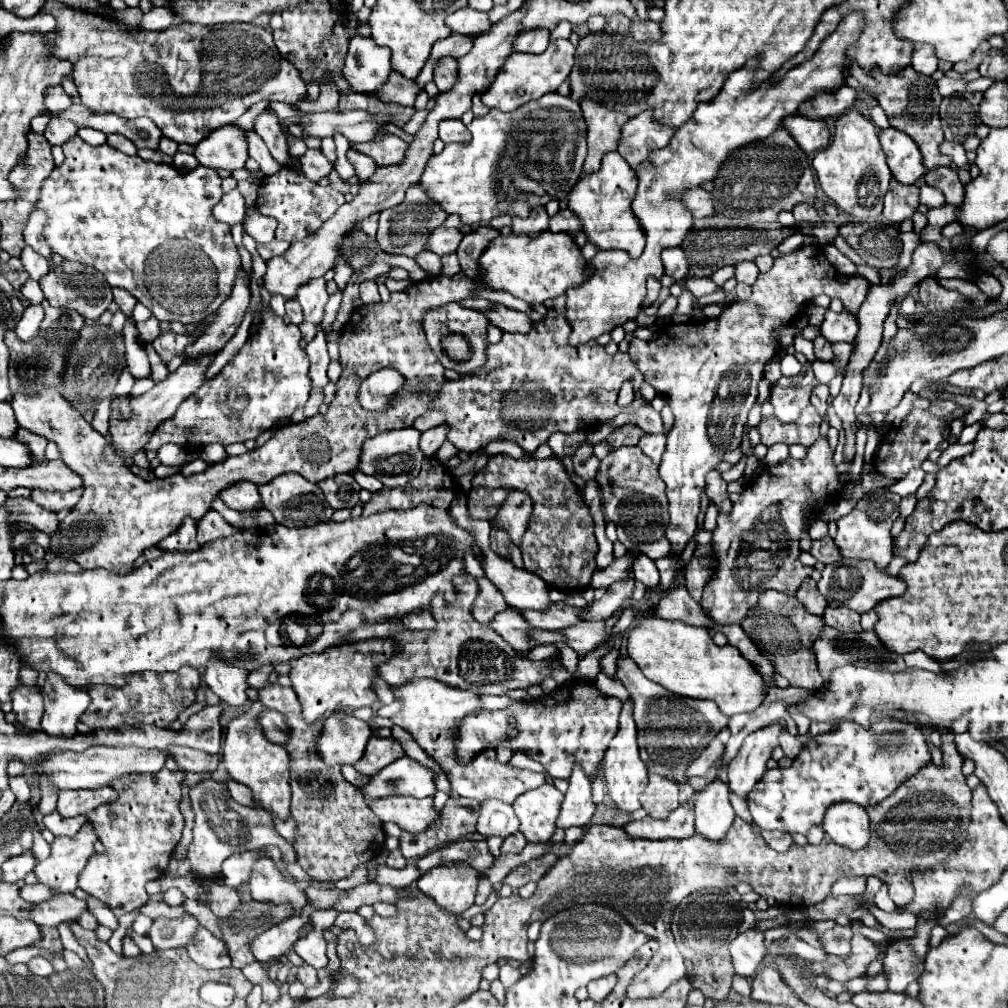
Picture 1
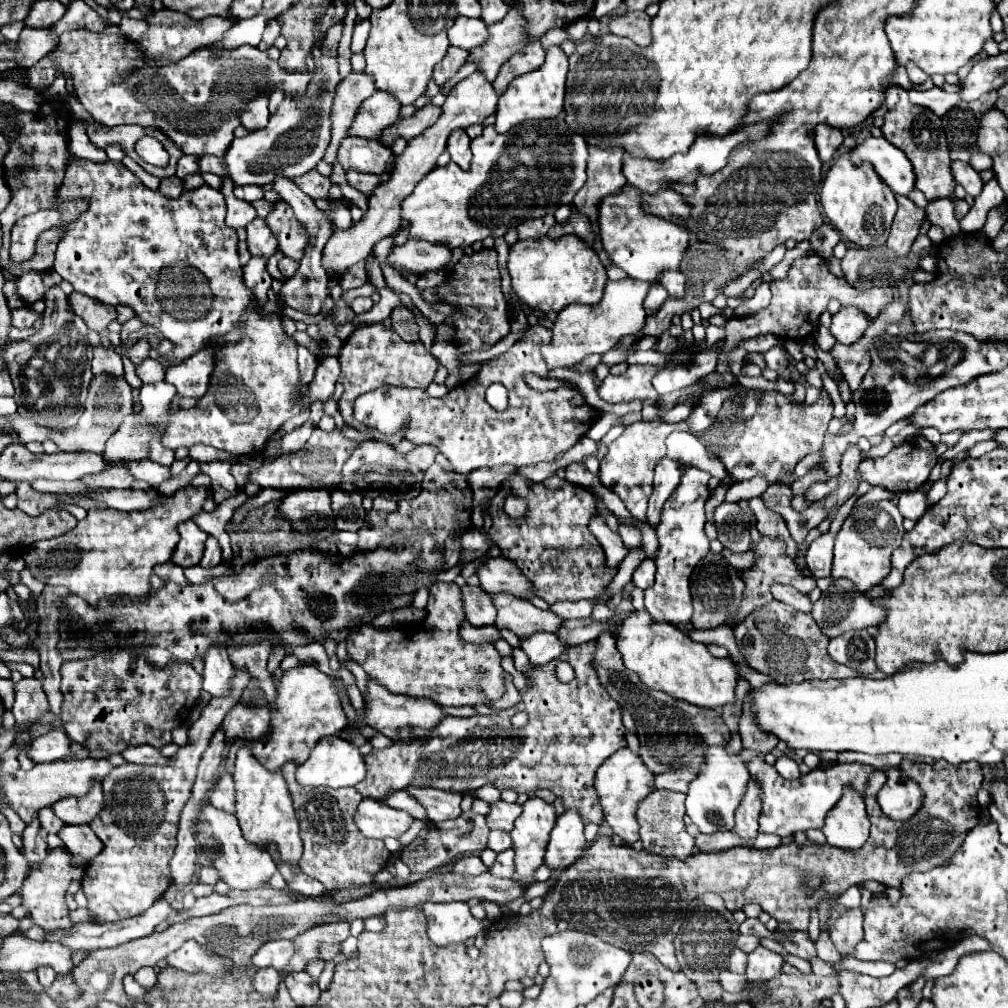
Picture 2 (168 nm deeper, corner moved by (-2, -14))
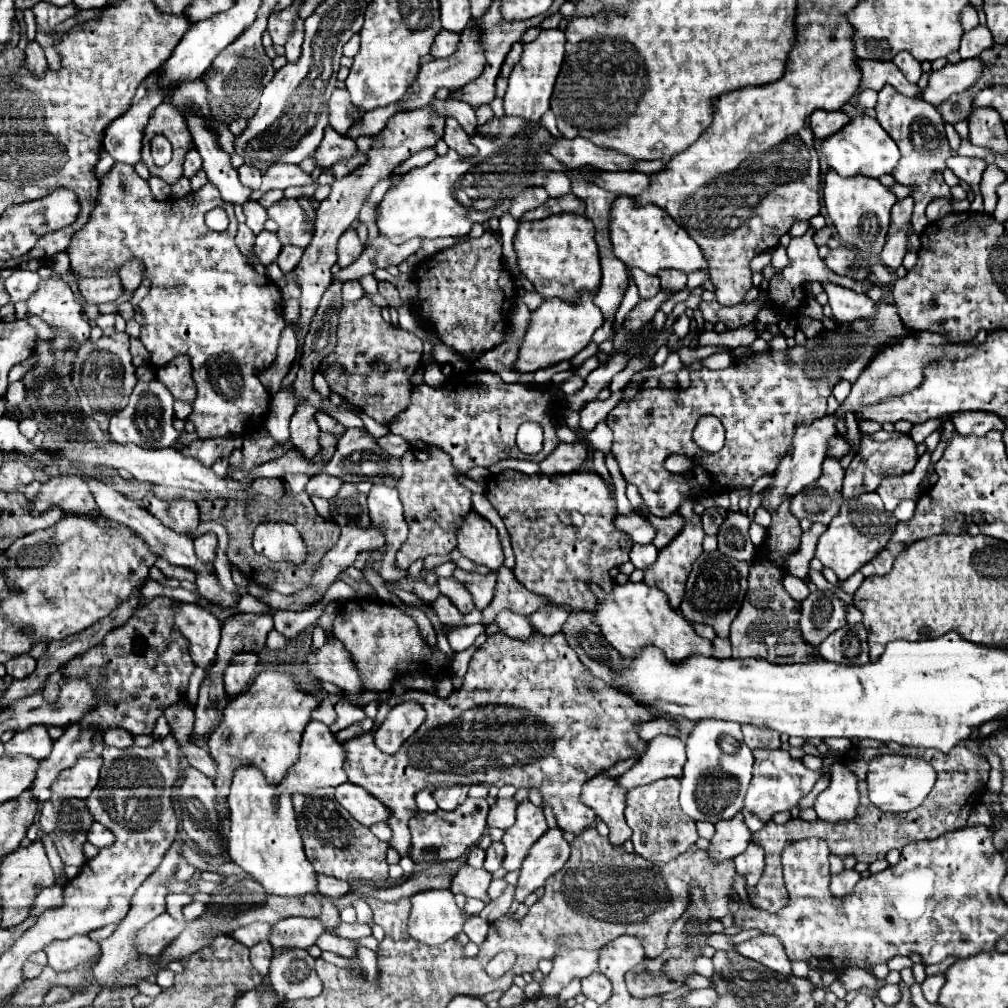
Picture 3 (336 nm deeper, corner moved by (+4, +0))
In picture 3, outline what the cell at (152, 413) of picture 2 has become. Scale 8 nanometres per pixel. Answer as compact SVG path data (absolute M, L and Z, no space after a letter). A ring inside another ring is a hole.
M140 380L136 384L134 392L130 394L128 406L110 418L108 430L112 434L112 440L114 442L132 442L142 448L174 446L180 432L172 426L172 418L174 418L172 404L174 404L174 398L170 396L170 392L166 392L166 388L162 384L158 384L158 380L152 380L152 382Z

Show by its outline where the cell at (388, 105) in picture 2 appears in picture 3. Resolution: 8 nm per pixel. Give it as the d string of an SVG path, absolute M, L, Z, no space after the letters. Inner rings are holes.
M336 88L328 100L328 120L330 126L338 132L338 134L346 134L346 130L352 126L350 118L348 118L348 108L350 108L350 94L340 88Z

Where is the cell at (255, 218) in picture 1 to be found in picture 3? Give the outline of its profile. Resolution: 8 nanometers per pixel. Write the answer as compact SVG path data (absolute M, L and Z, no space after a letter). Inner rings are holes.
M248 200L244 204L244 214L246 214L246 226L258 234L264 230L264 222L268 220L268 214L266 214L266 208L262 208L258 202L252 202Z

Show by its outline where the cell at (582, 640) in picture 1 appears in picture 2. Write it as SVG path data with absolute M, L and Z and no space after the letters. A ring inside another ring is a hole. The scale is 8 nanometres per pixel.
M540 632L532 634L532 638L522 638L522 650L528 654L530 662L536 666L542 666L560 654L564 654L570 646L562 642L556 634L550 632Z

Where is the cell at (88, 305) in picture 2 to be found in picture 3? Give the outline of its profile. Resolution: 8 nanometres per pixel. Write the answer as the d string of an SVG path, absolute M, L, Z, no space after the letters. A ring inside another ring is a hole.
M108 276L108 278L82 278L80 280L80 292L86 302L104 304L114 302L124 294L120 276Z

